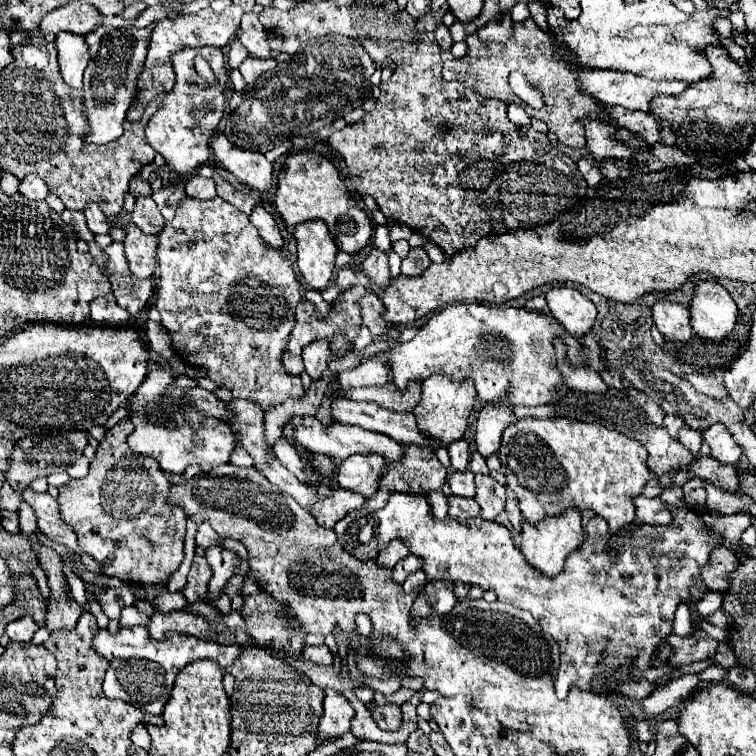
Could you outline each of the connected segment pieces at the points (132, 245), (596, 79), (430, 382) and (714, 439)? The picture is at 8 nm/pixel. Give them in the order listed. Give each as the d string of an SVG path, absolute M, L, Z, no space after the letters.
M134 222L124 224L124 246L130 270L136 278L150 278L156 268L156 246L158 238L144 234Z
M580 72L578 74L578 88L582 94L596 98L602 104L608 106L622 106L628 110L642 110L648 112L650 110L650 102L656 94L680 94L686 84L684 82L654 82L648 80L644 76L632 76L630 72Z
M430 376L428 380L424 380L422 398L412 410L412 414L416 416L420 434L432 440L438 440L444 446L460 440L466 432L468 416L474 406L474 398L476 398L476 390L472 388L472 380L466 380L464 384L452 384L448 376Z
M714 424L704 432L704 440L710 444L710 456L724 462L724 464L736 464L742 448L732 438L730 430L724 424Z

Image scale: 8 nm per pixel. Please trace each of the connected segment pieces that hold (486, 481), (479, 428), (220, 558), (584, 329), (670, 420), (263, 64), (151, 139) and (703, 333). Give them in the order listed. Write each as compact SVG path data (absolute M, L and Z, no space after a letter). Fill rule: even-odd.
M476 474L476 496L474 496L474 500L482 508L480 516L484 520L494 520L504 510L506 490L494 478L484 476L484 474Z
M500 404L498 408L482 408L476 420L476 434L474 434L476 450L484 458L496 454L500 450L504 428L514 422L516 422L516 416L512 412L512 406Z
M220 546L208 548L204 556L210 562L212 572L214 572L210 580L210 592L212 592L212 598L216 598L224 590L224 584L228 582L228 578L234 574L234 564L238 556L232 550L226 550Z
M552 288L546 294L552 316L564 326L564 330L580 338L588 334L596 320L596 306L584 294L574 288Z
M666 414L666 416L664 416L664 426L668 428L668 434L670 434L672 438L678 436L682 424L684 424L684 422L680 420L680 416L674 416L674 414Z
M248 56L240 66L240 74L244 76L246 82L256 82L256 78L268 70L272 70L276 66L276 60L260 60L260 58L252 58Z
M182 48L180 52L172 54L172 66L176 72L176 86L172 88L172 92L166 94L162 108L156 110L156 114L148 120L146 124L146 142L160 152L166 158L166 164L176 170L178 174L186 174L186 172L194 172L198 166L202 166L208 156L210 156L210 148L208 148L208 140L210 136L216 132L218 122L222 118L224 112L224 88L226 88L226 80L228 80L228 72L224 66L224 54L220 48ZM202 56L210 68L214 70L218 82L216 84L206 84L194 70L194 58Z
M702 280L696 284L690 316L694 334L704 340L720 342L734 330L738 308L724 286L720 286L718 282Z

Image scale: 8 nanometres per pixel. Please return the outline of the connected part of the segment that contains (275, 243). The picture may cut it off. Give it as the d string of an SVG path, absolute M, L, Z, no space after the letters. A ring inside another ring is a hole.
M256 206L254 208L254 212L250 214L250 222L258 228L260 238L262 238L264 244L268 244L274 250L282 250L284 240L280 236L280 228L278 228L276 220L262 206Z

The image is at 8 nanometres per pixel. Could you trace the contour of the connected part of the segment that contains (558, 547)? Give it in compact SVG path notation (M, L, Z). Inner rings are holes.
M568 510L562 516L554 516L554 518L544 518L538 526L536 524L528 524L522 522L522 534L520 534L520 552L524 556L524 560L540 570L544 576L556 576L560 572L560 568L564 566L564 560L570 552L574 552L578 548L578 544L582 542L582 524L580 524L580 514L574 510Z

